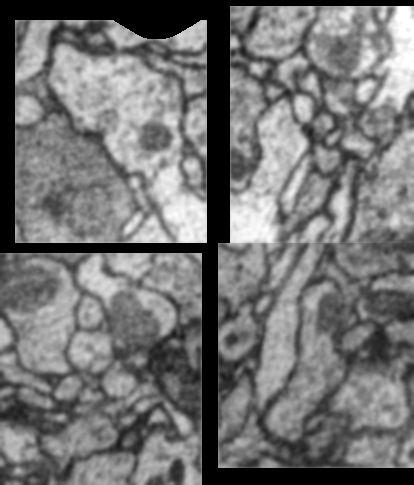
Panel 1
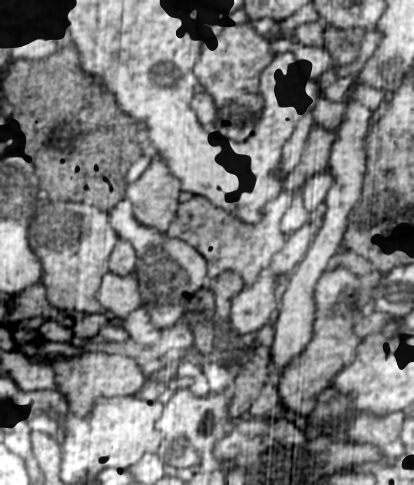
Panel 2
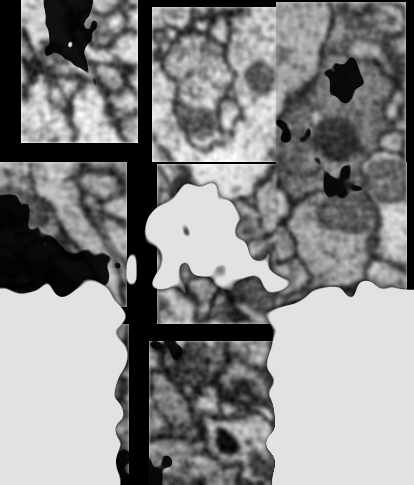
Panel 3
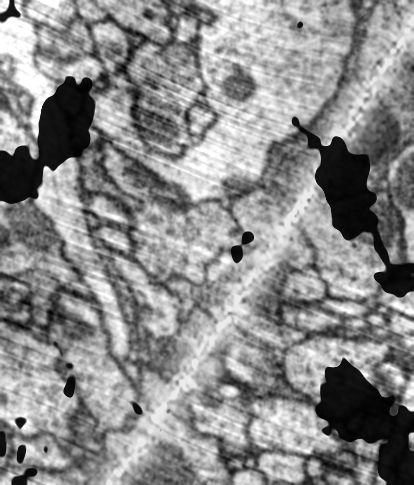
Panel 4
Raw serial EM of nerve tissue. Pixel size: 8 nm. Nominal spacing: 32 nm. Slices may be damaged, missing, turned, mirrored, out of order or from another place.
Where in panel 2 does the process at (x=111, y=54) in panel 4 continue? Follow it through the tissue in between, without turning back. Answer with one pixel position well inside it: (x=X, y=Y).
(x=311, y=35)

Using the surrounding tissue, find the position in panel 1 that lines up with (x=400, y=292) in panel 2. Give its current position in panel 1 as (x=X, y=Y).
(x=379, y=300)

